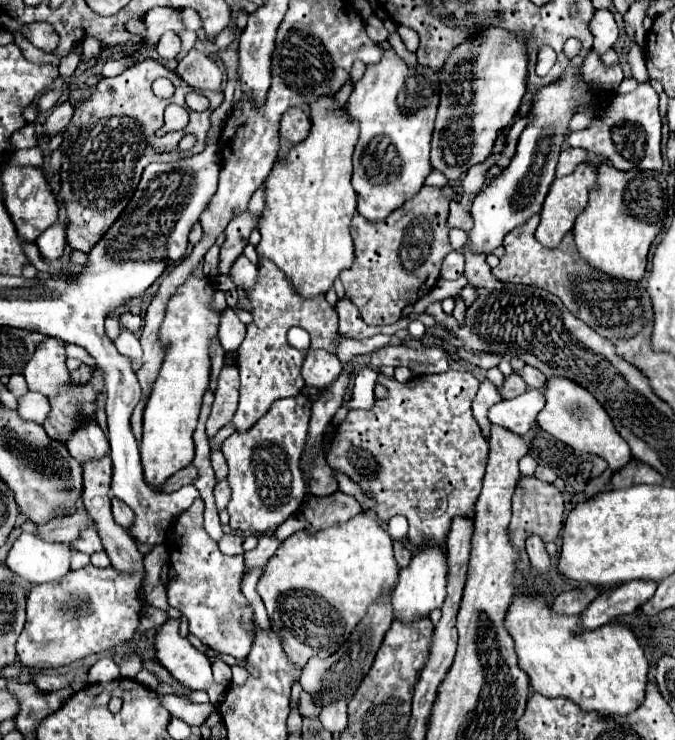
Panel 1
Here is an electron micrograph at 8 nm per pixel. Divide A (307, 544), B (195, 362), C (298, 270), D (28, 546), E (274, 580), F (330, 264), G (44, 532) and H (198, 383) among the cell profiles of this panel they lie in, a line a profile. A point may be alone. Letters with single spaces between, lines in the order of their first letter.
A E
B H
C F
D
G

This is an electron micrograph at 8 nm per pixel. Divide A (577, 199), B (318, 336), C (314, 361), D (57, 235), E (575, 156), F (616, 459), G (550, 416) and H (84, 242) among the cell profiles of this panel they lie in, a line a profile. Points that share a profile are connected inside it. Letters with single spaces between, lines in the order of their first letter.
A
B
C
D
E
F G
H

